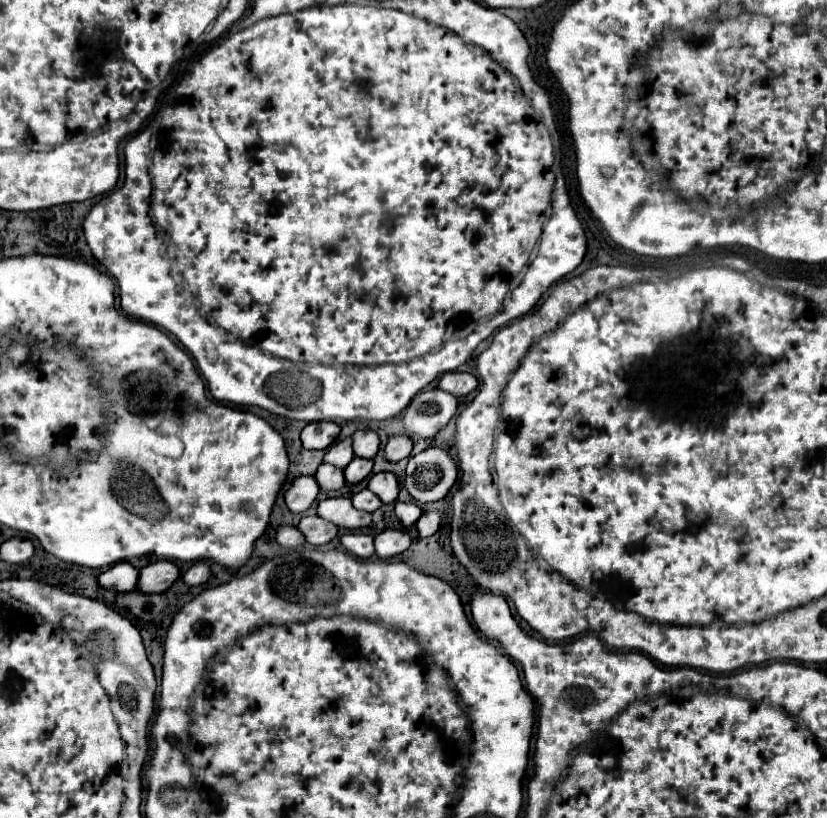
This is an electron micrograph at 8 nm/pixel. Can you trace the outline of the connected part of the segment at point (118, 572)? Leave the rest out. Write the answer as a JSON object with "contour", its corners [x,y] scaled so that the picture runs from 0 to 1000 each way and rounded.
{"contour":[[[150,686],[150,688],[140,688],[131,698],[126,698],[119,705],[119,710],[123,718],[135,720],[135,722],[140,722],[140,720],[143,722],[162,722],[167,703],[169,703],[169,698],[160,688]]]}

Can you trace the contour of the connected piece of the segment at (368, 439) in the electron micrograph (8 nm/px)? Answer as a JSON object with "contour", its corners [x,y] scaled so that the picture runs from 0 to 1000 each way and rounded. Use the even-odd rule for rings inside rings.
{"contour":[[[435,524],[426,532],[428,537],[428,554],[430,559],[440,559],[440,561],[450,561],[457,554],[459,546],[459,537],[455,532],[455,527],[447,524]]]}

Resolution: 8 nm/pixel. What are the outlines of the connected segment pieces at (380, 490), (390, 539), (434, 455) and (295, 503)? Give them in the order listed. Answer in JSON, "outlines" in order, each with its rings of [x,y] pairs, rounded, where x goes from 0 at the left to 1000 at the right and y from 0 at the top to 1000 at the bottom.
{"outlines":[[[[464,576],[464,578],[455,578],[455,581],[447,586],[445,598],[447,598],[450,603],[455,603],[462,615],[476,615],[479,608],[481,608],[484,593],[481,593],[481,586],[479,586],[476,578]]],[[[464,647],[457,654],[452,654],[452,666],[455,678],[459,683],[469,683],[489,676],[498,666],[498,656],[486,647]]],[[[518,546],[515,551],[496,559],[489,595],[501,612],[520,615],[537,610],[551,583],[554,571],[542,551],[534,546]]],[[[360,581],[343,603],[343,612],[353,627],[368,627],[385,608],[387,595],[380,583]]]]}

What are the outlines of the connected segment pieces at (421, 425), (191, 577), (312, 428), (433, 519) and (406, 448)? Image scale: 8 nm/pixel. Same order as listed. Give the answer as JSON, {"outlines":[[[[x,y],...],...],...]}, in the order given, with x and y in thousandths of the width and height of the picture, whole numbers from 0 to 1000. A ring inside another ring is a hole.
{"outlines":[[[[534,476],[510,478],[489,500],[489,524],[498,537],[525,534],[554,502],[554,488]]],[[[237,686],[222,703],[225,715],[247,715],[254,708],[254,691],[249,686]]],[[[404,515],[372,517],[365,524],[365,544],[368,544],[368,549],[394,549],[404,539],[406,539],[406,517]]],[[[515,625],[510,627],[510,632],[503,637],[505,644],[505,654],[508,656],[520,656],[530,649],[532,644],[532,627],[530,625]]],[[[474,532],[467,544],[467,561],[484,564],[484,561],[493,559],[498,554],[498,544],[501,544],[501,539],[493,537],[491,532]]]]}

